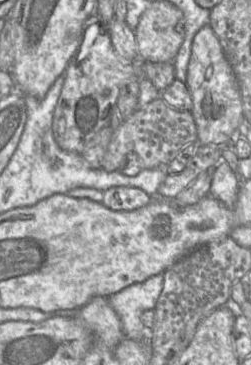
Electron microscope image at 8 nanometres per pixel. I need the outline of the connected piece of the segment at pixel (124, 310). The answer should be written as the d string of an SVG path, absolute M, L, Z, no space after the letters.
M159 273L107 297L120 319L126 338L139 341L146 336L148 330L142 324L141 314L155 308L163 282L164 274Z

